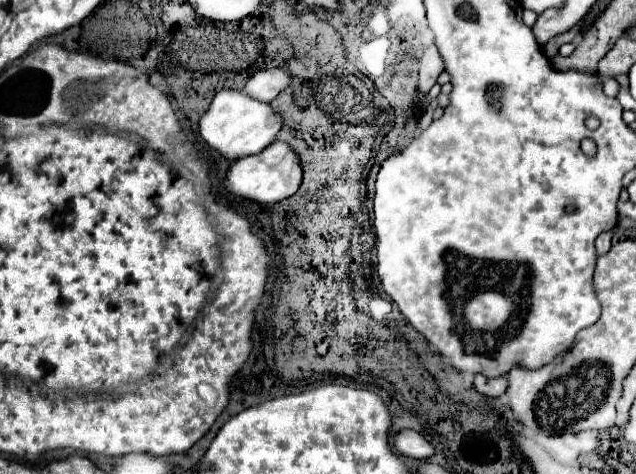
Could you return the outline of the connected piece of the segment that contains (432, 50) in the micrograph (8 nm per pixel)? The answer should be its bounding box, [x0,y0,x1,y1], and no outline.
[417,44,443,98]

